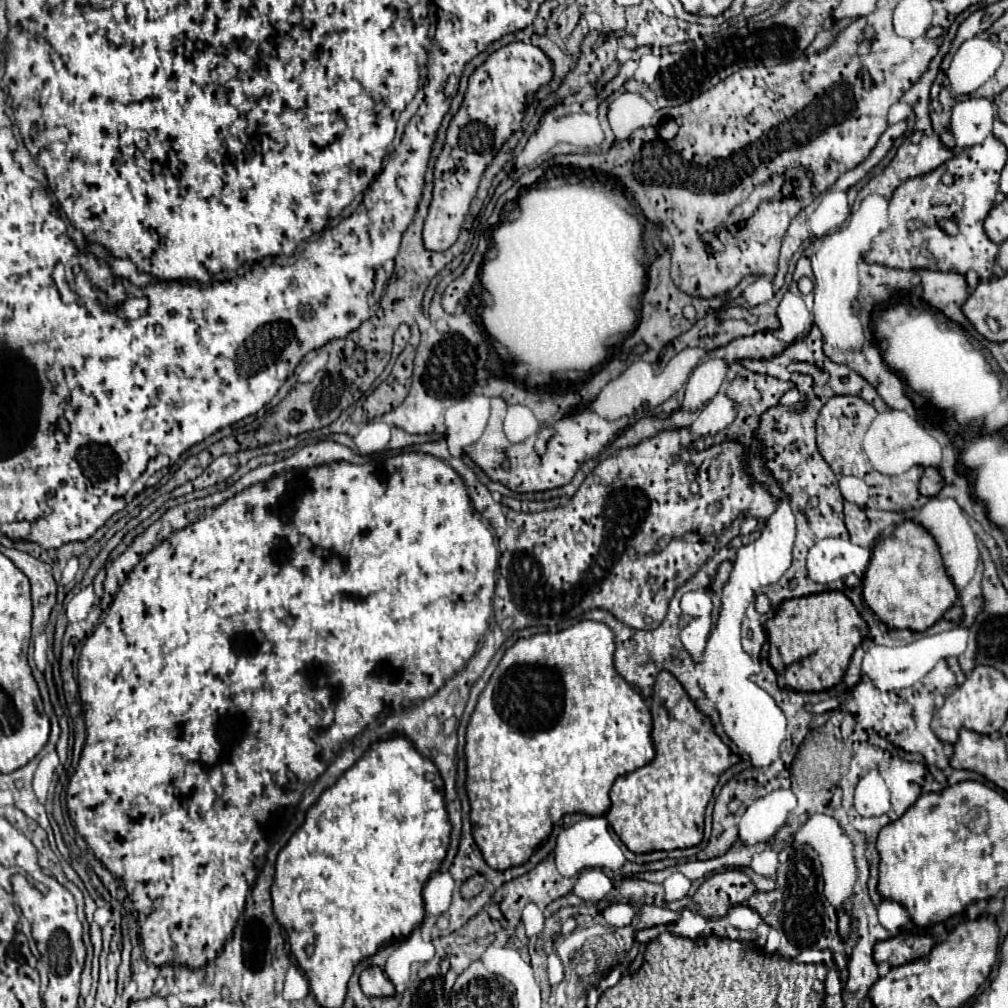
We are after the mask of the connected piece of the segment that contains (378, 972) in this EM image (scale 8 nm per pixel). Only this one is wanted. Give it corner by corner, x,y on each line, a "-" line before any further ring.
371,966
371,968
365,968
359,976
359,984
361,984
361,990
365,996
393,996
395,994
395,988
393,984
389,982
389,978
385,976
385,972
379,968
379,966

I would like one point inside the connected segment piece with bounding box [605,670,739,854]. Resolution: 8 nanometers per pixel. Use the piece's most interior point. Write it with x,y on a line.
660,806

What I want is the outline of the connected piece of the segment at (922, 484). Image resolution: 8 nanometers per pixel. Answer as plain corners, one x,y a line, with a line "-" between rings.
925,468
923,470
923,476
919,480
919,494
931,498
931,496
937,496
941,488
943,488
943,478
941,478
939,470

